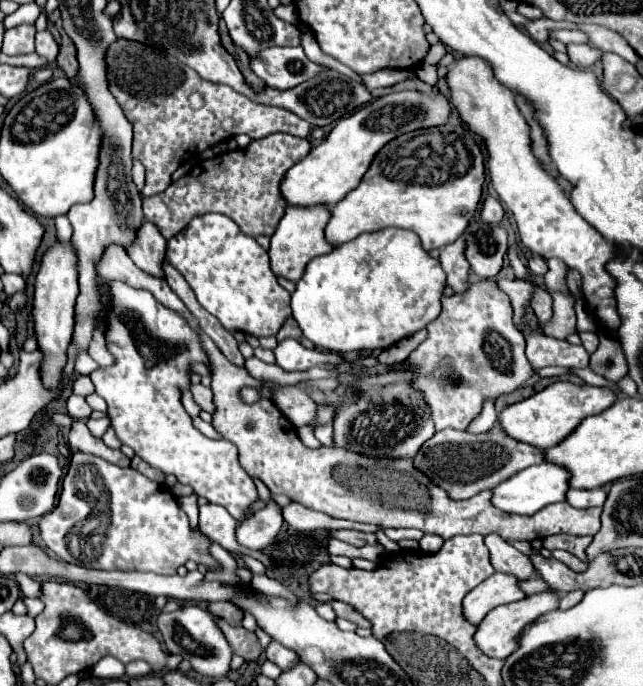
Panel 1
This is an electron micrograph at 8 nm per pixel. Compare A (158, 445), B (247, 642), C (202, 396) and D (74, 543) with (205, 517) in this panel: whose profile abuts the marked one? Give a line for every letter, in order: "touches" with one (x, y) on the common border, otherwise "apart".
A: touches (225, 509)
B: apart
C: apart
D: touches (205, 535)

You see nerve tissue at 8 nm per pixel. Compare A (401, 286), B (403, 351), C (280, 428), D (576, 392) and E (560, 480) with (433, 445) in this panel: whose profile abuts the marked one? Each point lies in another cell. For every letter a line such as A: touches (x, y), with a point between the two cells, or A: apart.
A: apart
B: apart
C: touches (442, 487)
D: touches (516, 439)
E: touches (516, 473)

